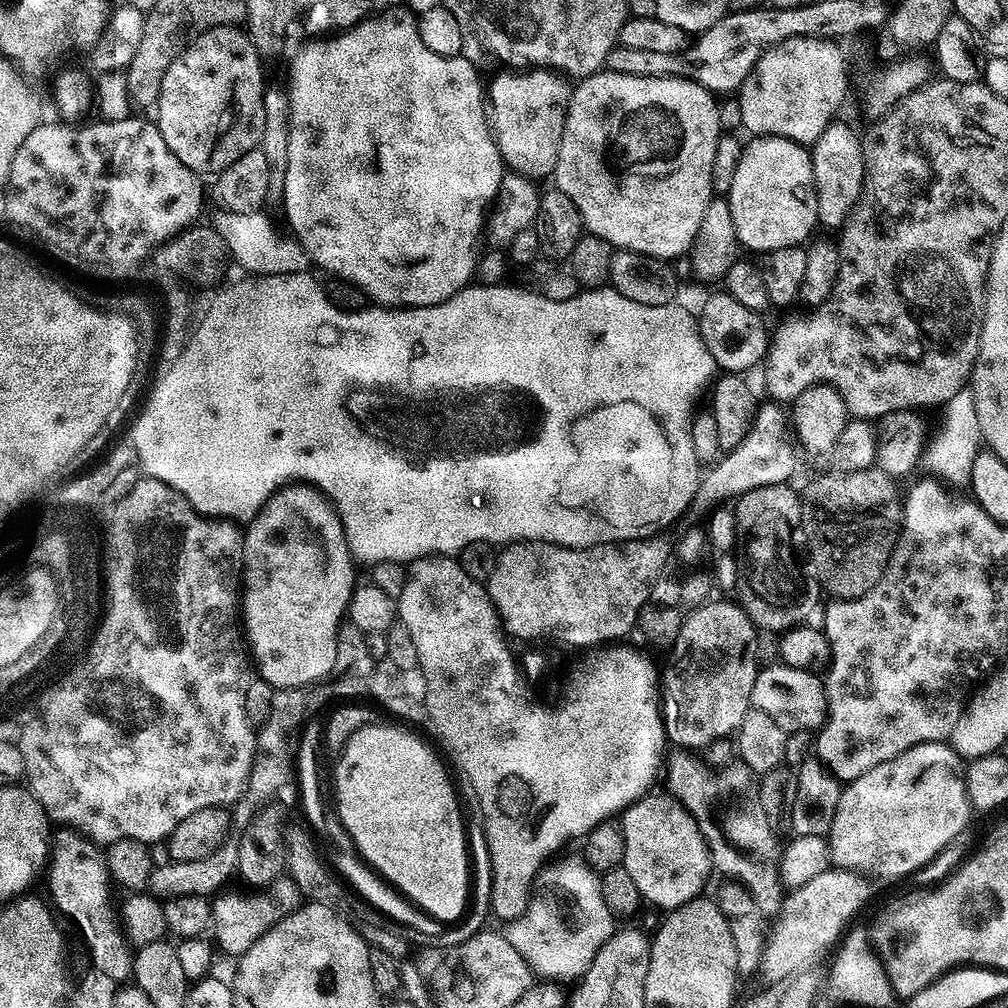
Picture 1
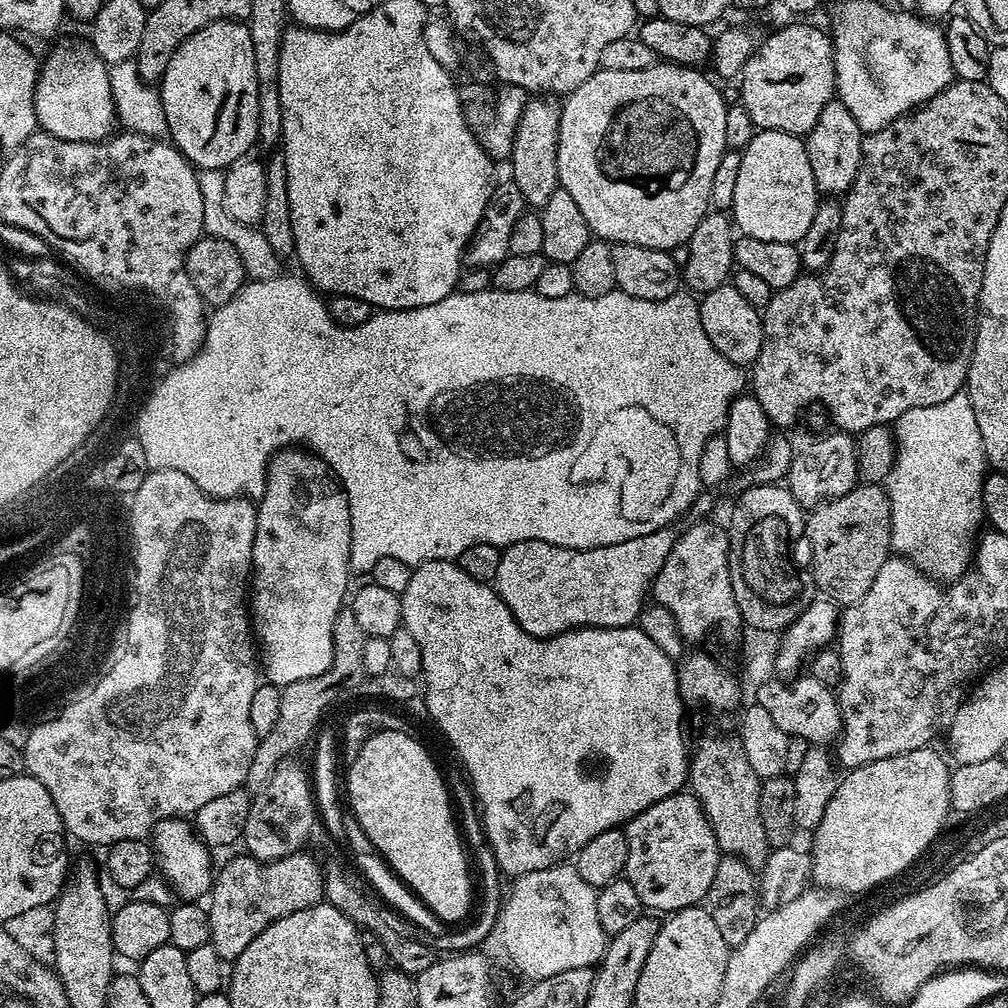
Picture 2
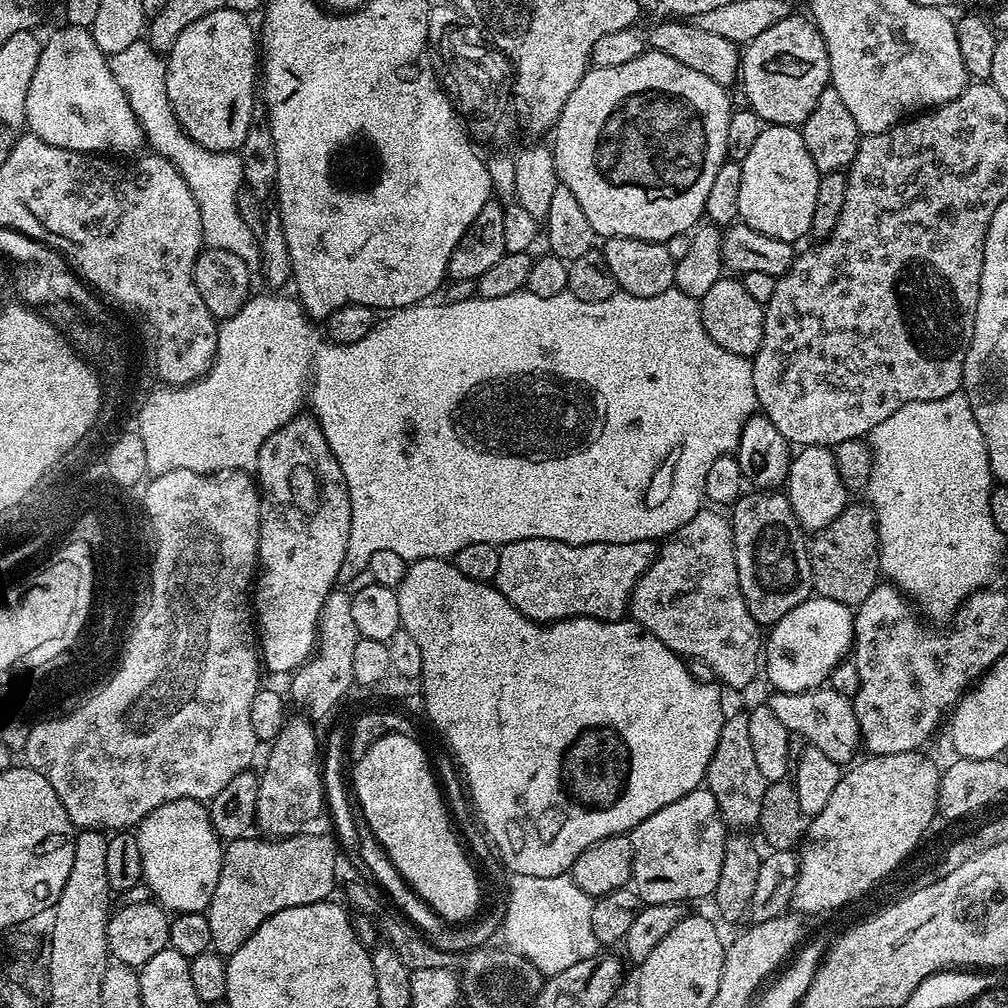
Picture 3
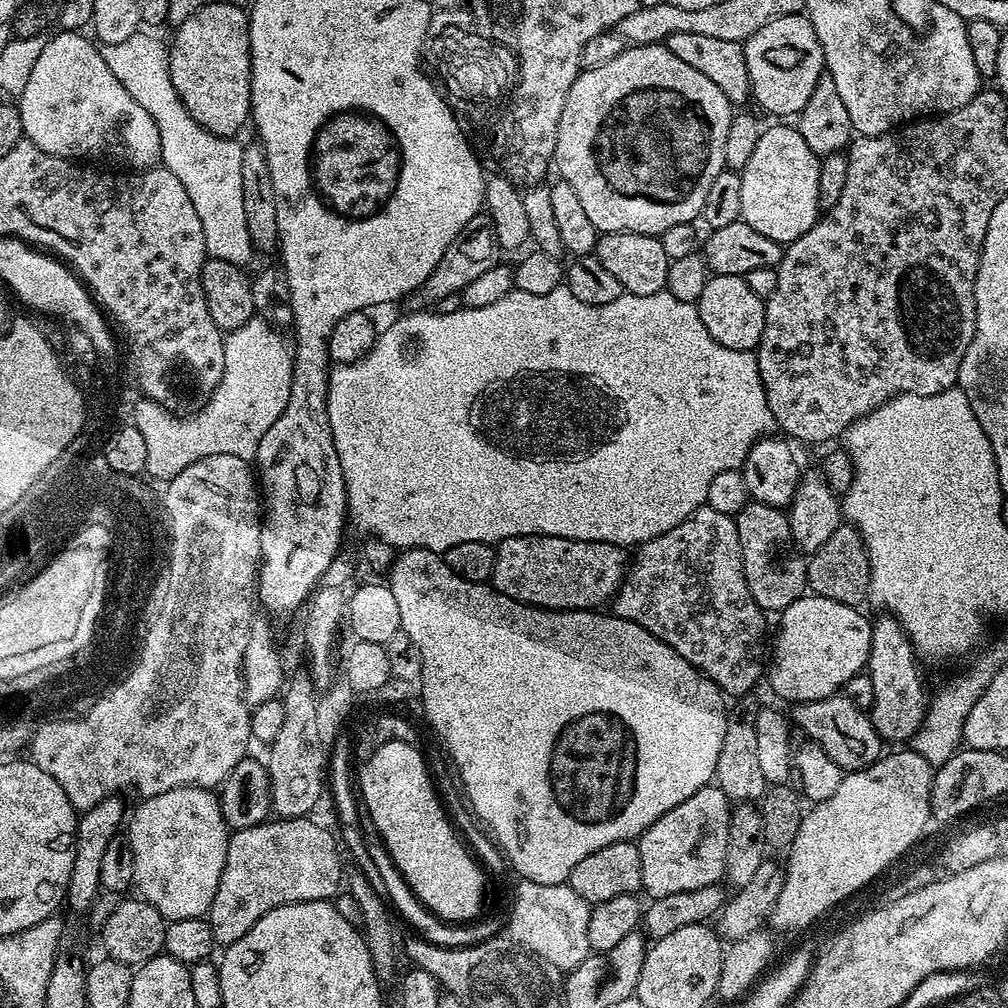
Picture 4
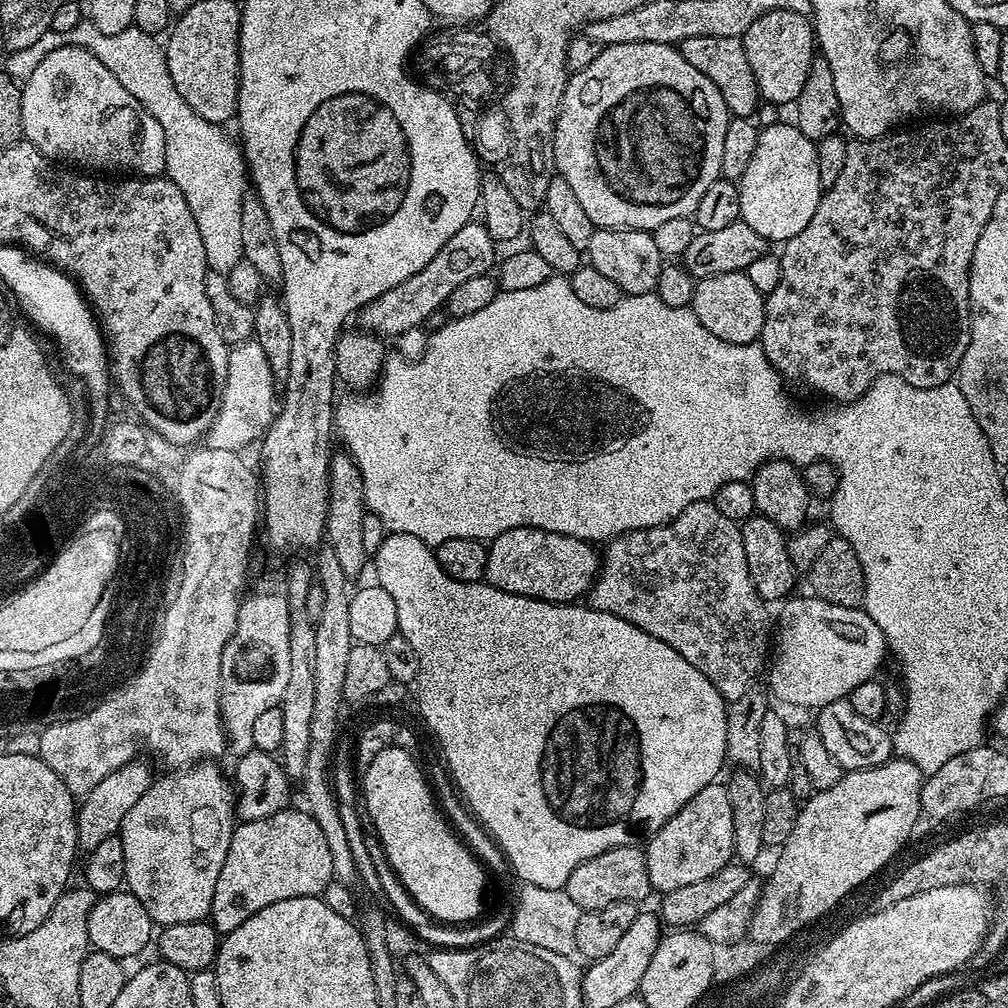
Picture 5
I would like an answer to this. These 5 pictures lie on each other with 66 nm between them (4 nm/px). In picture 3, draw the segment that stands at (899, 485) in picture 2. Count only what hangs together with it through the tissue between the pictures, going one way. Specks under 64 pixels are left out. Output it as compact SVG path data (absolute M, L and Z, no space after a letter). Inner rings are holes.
M958 391L946 398L938 398L930 402L910 402L906 406L894 410L894 414L890 414L890 418L886 418L886 422L878 422L878 426L874 426L874 430L870 434L870 447L872 450L872 478L868 481L866 496L869 496L867 499L870 501L872 513L876 516L876 533L880 543L881 577L887 583L899 588L929 621L931 621L930 619L951 621L960 611L961 604L973 592L981 591L985 586L991 585L988 583L995 578L996 571L999 570L1000 563L1004 560L1004 544L1006 544L1006 537L1002 534L1002 530L998 530L998 526L994 526L994 514L990 514L994 477L988 461L984 435L974 418L974 410L970 406L968 397L964 395L963 391Z

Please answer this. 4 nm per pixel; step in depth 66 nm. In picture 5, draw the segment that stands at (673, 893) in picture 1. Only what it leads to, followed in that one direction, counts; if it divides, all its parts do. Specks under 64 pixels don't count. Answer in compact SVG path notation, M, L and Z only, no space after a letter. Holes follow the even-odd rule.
M723 783L707 784L662 830L658 830L647 841L644 848L646 866L650 870L650 882L657 893L678 890L690 882L710 878L717 870L722 870L733 859L734 810L730 810L730 794Z

